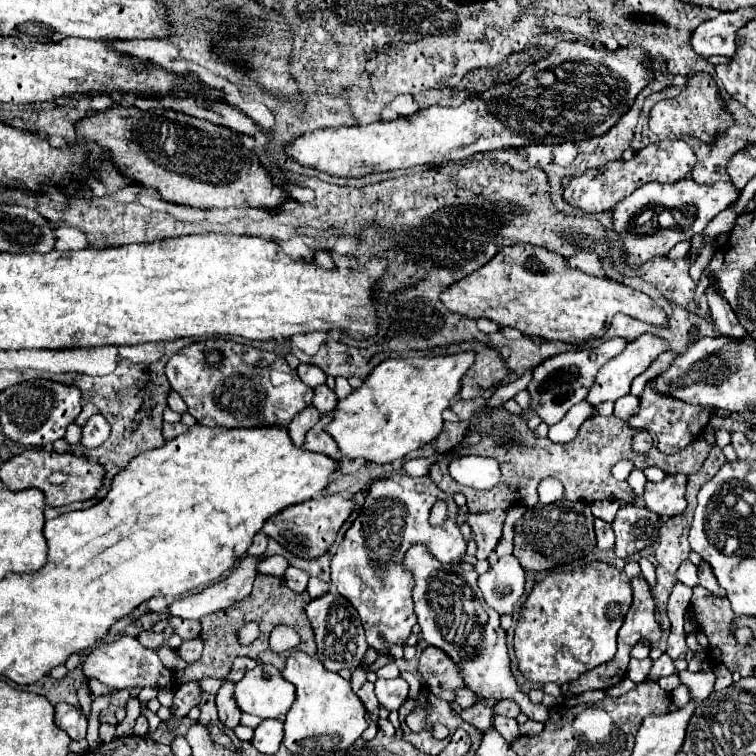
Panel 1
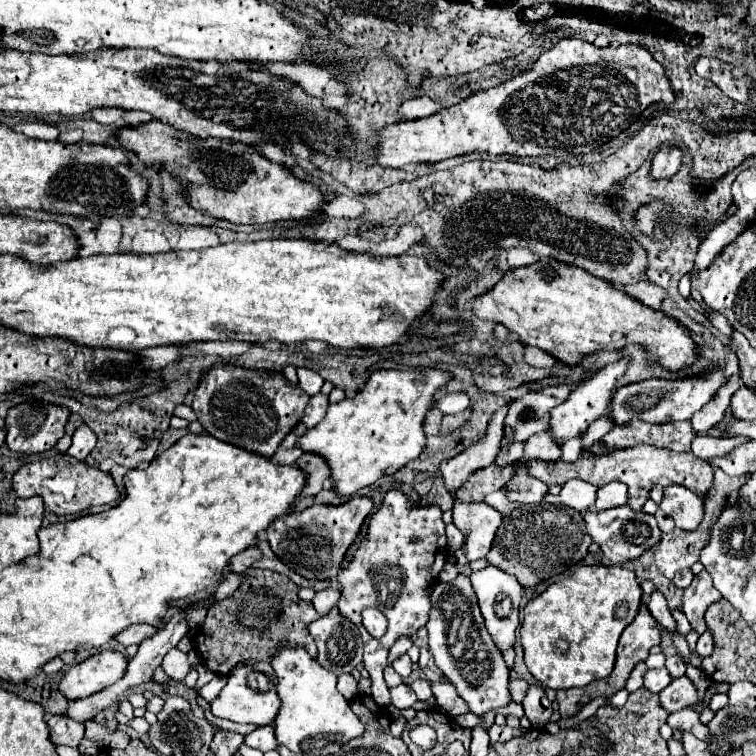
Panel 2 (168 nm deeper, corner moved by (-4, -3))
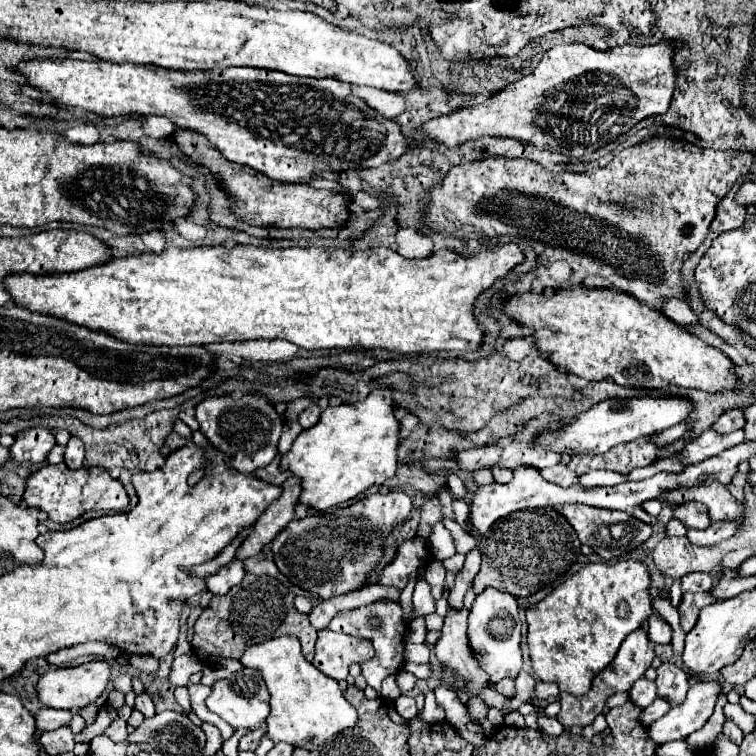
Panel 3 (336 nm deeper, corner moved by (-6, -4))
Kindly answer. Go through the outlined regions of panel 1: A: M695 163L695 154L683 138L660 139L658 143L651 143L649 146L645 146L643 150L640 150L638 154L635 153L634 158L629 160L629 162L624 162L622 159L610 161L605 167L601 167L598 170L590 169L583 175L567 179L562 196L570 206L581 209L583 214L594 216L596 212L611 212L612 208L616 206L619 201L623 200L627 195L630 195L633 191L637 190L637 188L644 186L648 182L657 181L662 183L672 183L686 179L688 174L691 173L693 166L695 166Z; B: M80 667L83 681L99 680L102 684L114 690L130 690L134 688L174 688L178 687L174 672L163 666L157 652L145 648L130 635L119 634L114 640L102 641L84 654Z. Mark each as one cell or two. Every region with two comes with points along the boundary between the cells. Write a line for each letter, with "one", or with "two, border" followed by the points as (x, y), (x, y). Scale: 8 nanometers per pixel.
A: one
B: one

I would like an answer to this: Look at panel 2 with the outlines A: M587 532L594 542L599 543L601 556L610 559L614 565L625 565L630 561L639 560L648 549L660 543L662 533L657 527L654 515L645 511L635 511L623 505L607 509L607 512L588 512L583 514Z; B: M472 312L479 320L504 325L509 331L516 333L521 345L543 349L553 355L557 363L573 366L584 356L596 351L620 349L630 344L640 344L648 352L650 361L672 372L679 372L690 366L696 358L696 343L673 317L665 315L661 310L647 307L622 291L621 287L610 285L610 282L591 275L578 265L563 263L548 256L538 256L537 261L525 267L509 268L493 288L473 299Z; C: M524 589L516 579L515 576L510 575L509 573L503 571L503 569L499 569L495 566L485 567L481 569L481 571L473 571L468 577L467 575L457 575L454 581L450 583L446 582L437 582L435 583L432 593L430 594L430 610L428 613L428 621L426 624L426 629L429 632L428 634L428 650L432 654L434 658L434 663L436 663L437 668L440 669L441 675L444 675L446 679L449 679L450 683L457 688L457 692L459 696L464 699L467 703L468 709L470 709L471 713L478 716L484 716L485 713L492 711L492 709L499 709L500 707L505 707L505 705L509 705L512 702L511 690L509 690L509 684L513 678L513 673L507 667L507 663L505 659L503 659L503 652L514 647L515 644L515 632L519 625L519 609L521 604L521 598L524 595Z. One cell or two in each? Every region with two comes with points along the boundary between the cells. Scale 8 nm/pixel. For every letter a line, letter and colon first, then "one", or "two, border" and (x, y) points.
A: one
B: one
C: two, border (470, 577), (484, 625), (502, 652)

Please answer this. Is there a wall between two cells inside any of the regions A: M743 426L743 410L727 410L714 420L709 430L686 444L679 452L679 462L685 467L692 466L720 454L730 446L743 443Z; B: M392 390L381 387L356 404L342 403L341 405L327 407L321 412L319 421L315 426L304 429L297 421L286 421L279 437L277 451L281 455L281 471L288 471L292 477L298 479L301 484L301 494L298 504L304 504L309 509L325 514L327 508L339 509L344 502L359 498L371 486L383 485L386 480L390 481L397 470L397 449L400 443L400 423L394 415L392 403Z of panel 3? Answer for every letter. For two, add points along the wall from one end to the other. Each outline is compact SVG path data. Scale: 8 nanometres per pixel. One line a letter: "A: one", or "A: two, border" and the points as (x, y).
A: two, border (710, 429), (720, 436), (735, 429), (741, 429)
B: two, border (304, 429), (294, 439), (290, 448), (281, 455)

